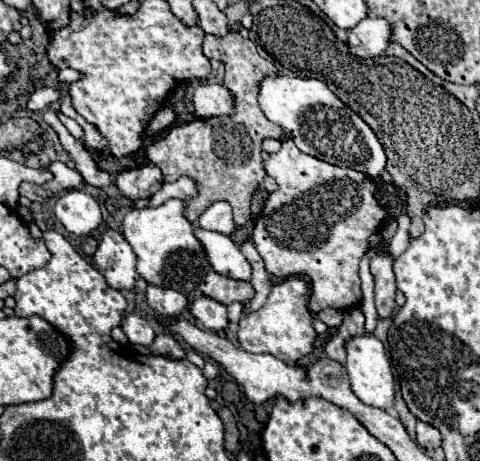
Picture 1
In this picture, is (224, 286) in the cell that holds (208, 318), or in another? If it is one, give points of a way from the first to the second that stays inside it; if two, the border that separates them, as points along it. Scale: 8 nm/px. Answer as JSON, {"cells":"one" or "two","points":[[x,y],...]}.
{"cells":"two","points":[[197,293],[203,294],[205,297],[210,297],[211,299],[214,299],[215,301],[218,301],[219,303],[222,303],[223,305],[227,306]]}

